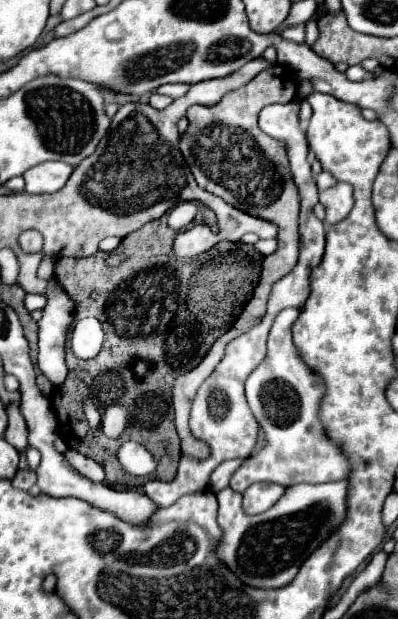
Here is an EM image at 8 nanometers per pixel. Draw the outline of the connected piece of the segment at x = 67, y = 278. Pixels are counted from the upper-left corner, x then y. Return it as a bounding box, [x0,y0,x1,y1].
[53,214,263,488]

